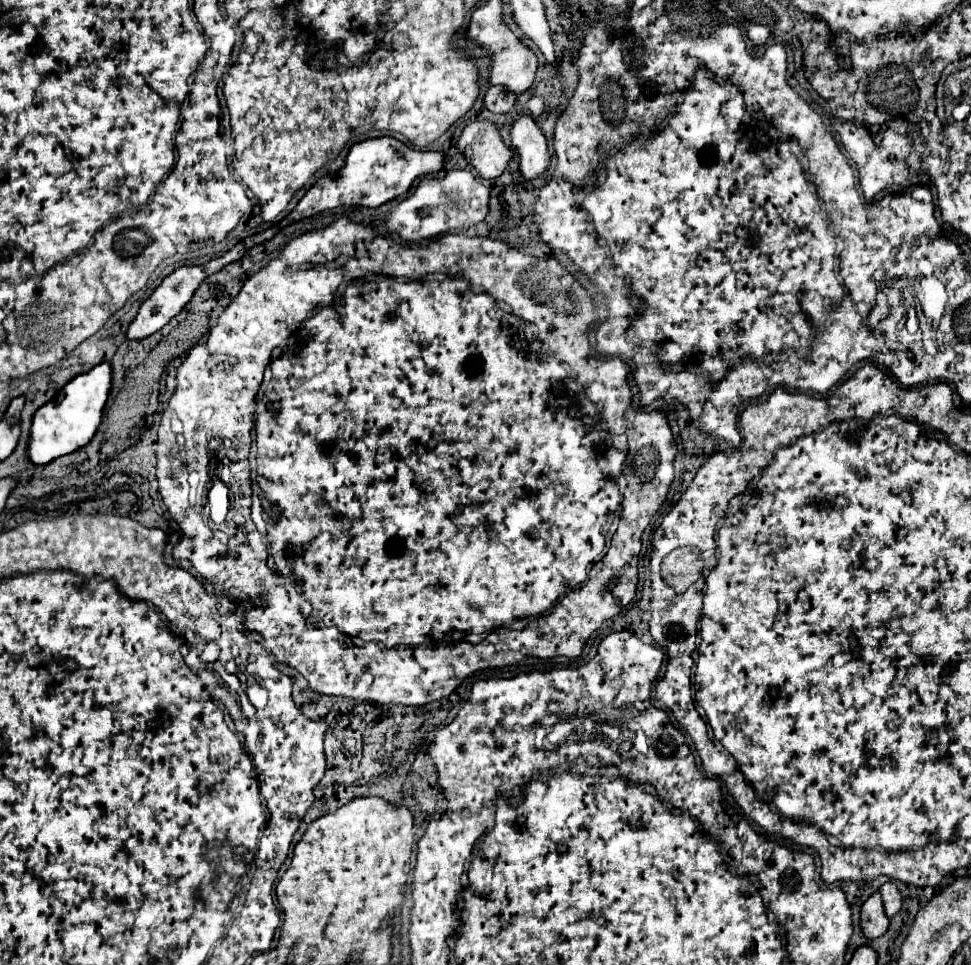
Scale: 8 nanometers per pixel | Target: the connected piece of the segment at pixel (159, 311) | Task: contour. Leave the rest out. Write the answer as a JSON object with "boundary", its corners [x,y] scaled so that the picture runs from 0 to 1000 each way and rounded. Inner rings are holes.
{"boundary":[[[187,276],[187,278],[179,280],[175,286],[171,286],[169,292],[157,303],[157,307],[144,317],[142,327],[138,330],[138,334],[132,340],[132,350],[138,350],[138,352],[150,350],[150,348],[163,344],[165,340],[169,340],[196,313],[196,309],[200,307],[202,298],[210,292],[210,288],[212,288],[212,282],[208,280],[208,276]]]}

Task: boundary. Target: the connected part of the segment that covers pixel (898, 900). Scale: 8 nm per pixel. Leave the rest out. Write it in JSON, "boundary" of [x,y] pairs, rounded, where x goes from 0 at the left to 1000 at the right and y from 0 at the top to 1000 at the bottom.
{"boundary":[[[912,914],[912,916],[906,920],[906,926],[908,926],[908,933],[910,933],[912,949],[919,951],[919,949],[929,941],[929,926],[927,926],[927,922],[923,920],[921,914]]]}

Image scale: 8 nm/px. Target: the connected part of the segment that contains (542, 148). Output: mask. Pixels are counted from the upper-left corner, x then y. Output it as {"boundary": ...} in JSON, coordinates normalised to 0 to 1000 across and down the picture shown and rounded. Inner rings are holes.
{"boundary":[[[538,120],[527,128],[527,151],[536,162],[536,178],[542,187],[554,184],[566,172],[562,141],[546,120]]]}

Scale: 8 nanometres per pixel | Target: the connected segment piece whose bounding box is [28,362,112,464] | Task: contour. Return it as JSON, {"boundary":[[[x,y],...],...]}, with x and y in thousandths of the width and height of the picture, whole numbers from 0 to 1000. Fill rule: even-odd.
{"boundary":[[[109,375],[97,379],[89,388],[80,388],[78,392],[74,392],[54,417],[45,419],[35,429],[31,462],[29,462],[31,477],[35,481],[49,481],[62,473],[74,470],[76,466],[89,462],[103,444],[105,425],[109,421],[113,402],[115,402],[115,379]]]}

